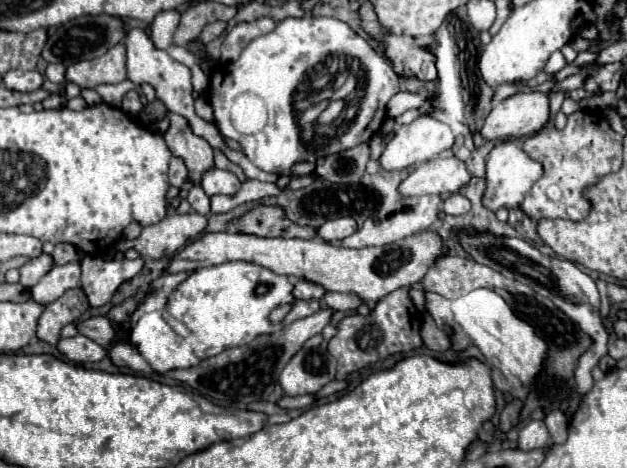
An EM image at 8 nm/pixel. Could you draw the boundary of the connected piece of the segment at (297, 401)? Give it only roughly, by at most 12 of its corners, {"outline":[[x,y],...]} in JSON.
{"outline":[[283,396],[281,408],[309,408],[313,396]]}

